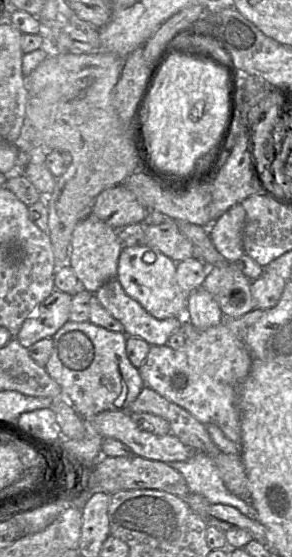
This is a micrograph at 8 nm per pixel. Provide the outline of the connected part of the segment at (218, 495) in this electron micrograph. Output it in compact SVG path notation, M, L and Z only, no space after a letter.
M194 452L186 461L168 464L184 477L189 493L203 496L210 504L229 505L243 515L254 517L254 508L250 502L246 502L228 491L216 464L206 454Z

